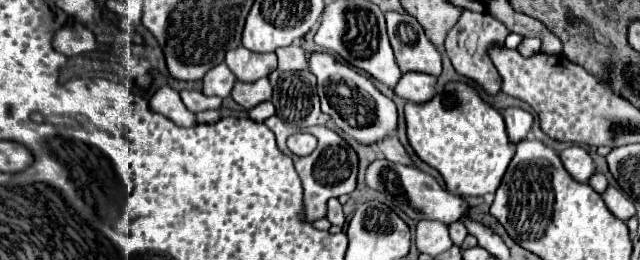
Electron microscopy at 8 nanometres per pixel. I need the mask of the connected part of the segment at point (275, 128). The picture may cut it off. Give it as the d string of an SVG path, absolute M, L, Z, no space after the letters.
M270 116L270 118L266 118L264 120L264 124L276 134L276 142L278 142L278 146L280 146L280 150L284 152L284 154L288 154L288 146L286 146L286 138L288 138L288 128L280 122L280 118L276 118L276 116Z

